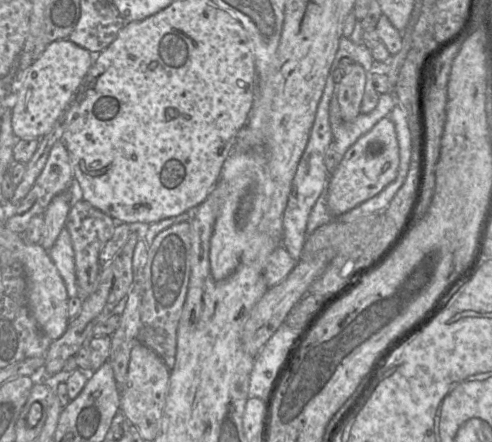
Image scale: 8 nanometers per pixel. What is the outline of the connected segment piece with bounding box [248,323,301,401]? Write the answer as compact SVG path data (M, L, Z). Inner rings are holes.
M283 323L256 356L250 376L249 397L264 401L294 339L301 329Z

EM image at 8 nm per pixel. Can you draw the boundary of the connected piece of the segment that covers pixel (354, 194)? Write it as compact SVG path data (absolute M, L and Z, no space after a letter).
M384 117L349 147L338 166L330 174L329 210L333 214L342 214L377 195L396 178L399 160L394 123L389 117Z

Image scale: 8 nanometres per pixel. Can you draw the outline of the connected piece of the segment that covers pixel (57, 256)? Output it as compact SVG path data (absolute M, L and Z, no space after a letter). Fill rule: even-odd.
M63 228L48 254L63 278L69 297L79 296L75 273L74 249L70 233Z

